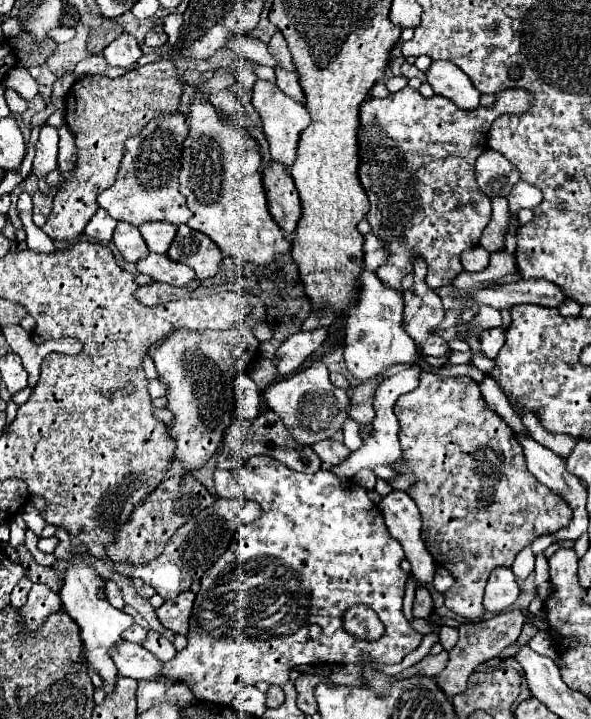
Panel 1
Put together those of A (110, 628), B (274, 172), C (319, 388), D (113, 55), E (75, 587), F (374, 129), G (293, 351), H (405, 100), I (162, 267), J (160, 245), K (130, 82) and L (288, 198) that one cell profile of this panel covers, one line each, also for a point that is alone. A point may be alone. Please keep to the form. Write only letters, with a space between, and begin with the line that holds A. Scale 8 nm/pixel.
A E
B L
C
D
F H
G
I
J
K

